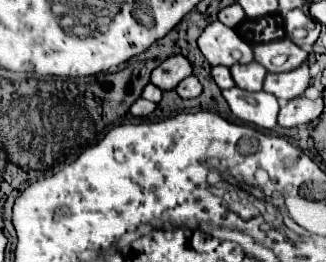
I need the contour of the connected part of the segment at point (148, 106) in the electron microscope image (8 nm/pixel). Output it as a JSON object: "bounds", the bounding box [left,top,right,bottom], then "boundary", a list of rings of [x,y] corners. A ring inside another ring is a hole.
{"bounds":[130,99,156,117],"boundary":[[[138,99],[138,101],[130,107],[130,113],[132,113],[134,117],[146,117],[146,115],[150,115],[154,109],[156,109],[156,103],[146,101],[146,99]]]}

